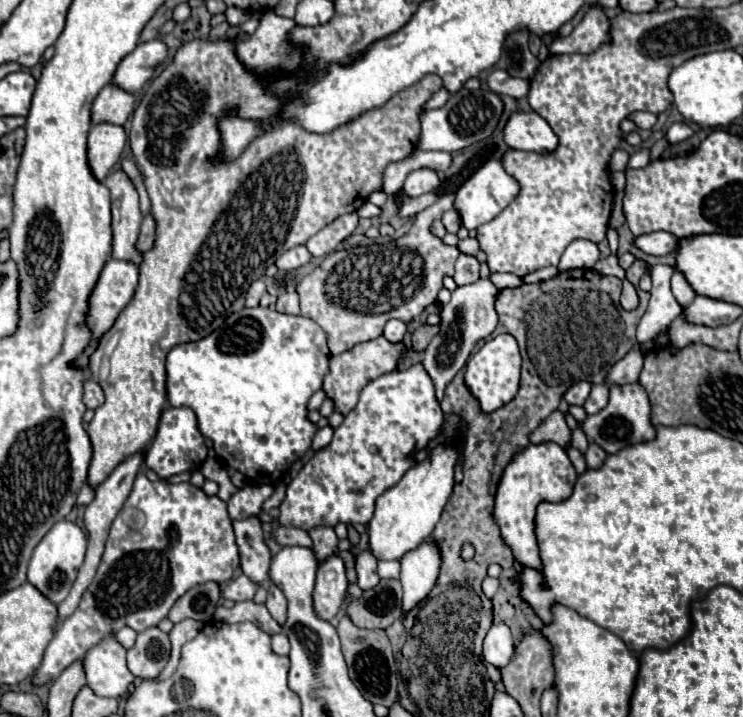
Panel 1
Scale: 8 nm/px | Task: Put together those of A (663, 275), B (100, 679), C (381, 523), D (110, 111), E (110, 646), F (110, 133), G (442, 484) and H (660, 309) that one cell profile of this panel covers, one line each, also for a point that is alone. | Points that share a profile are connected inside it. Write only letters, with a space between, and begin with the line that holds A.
A H
B E
C G
D
F

